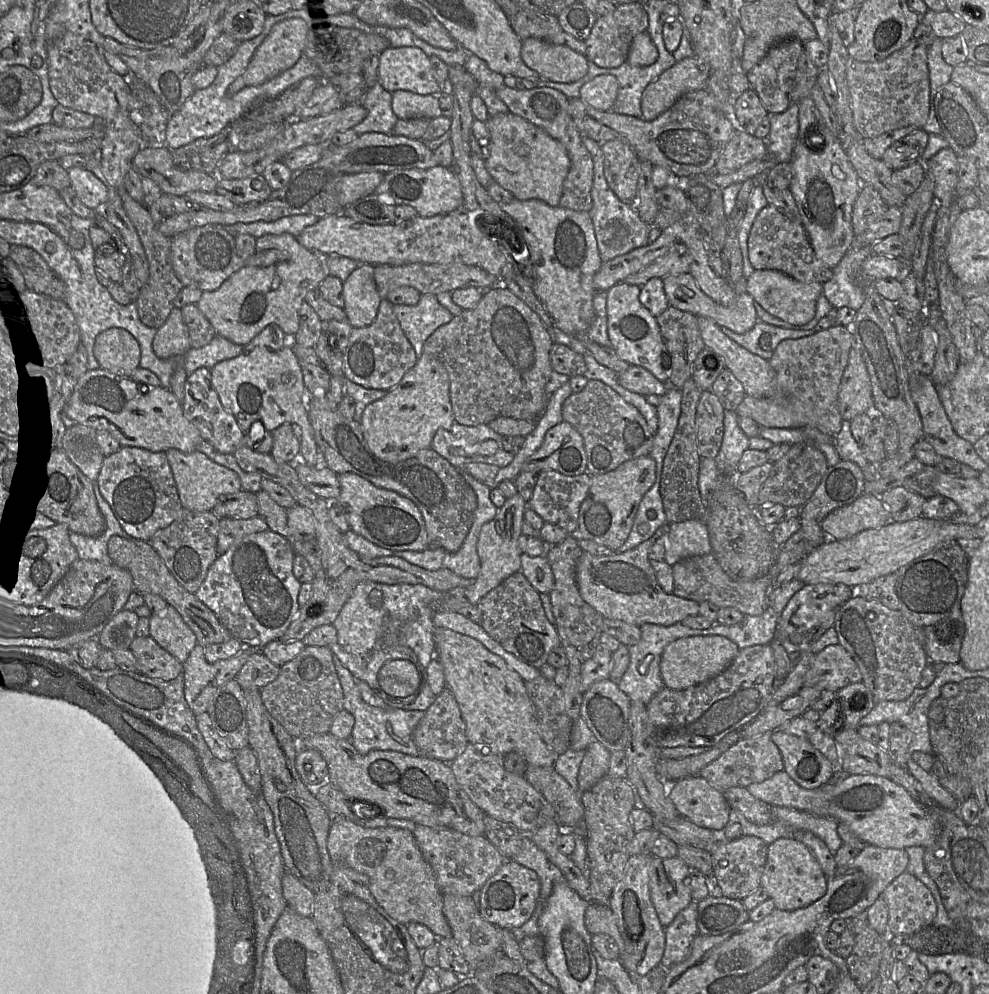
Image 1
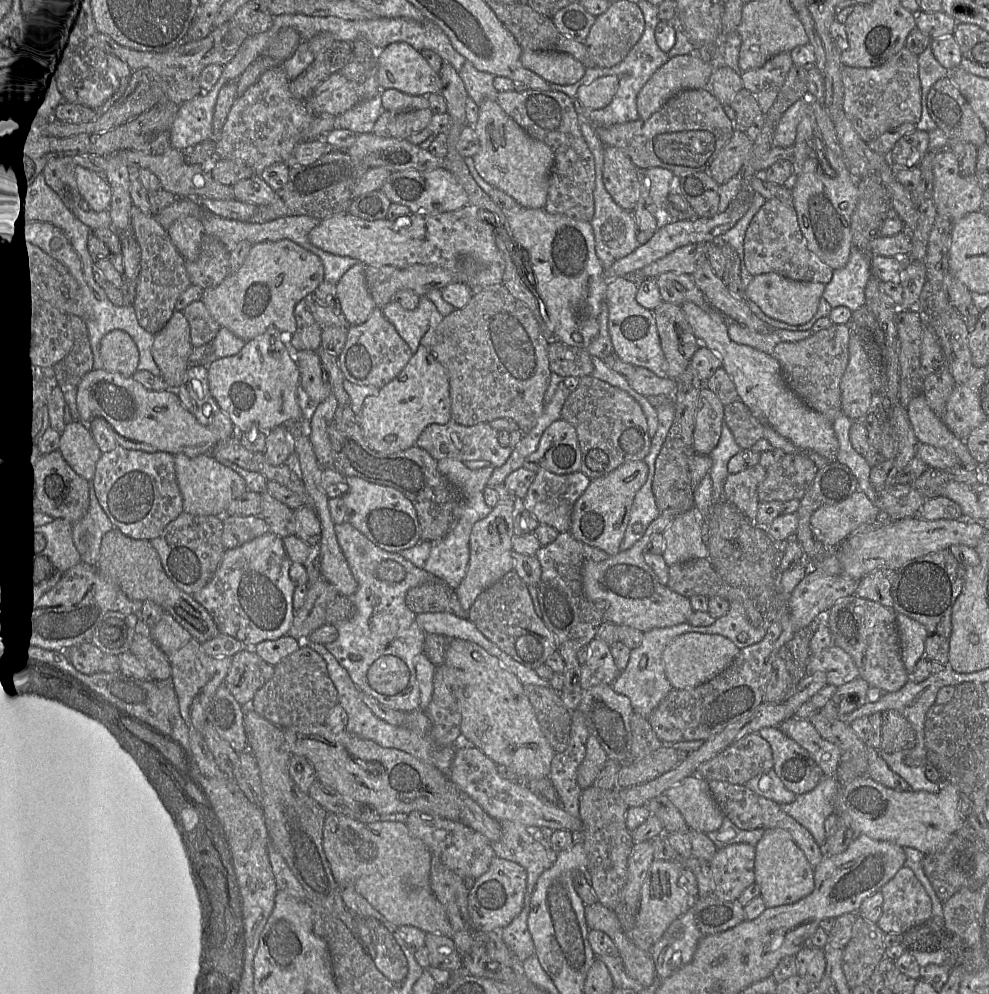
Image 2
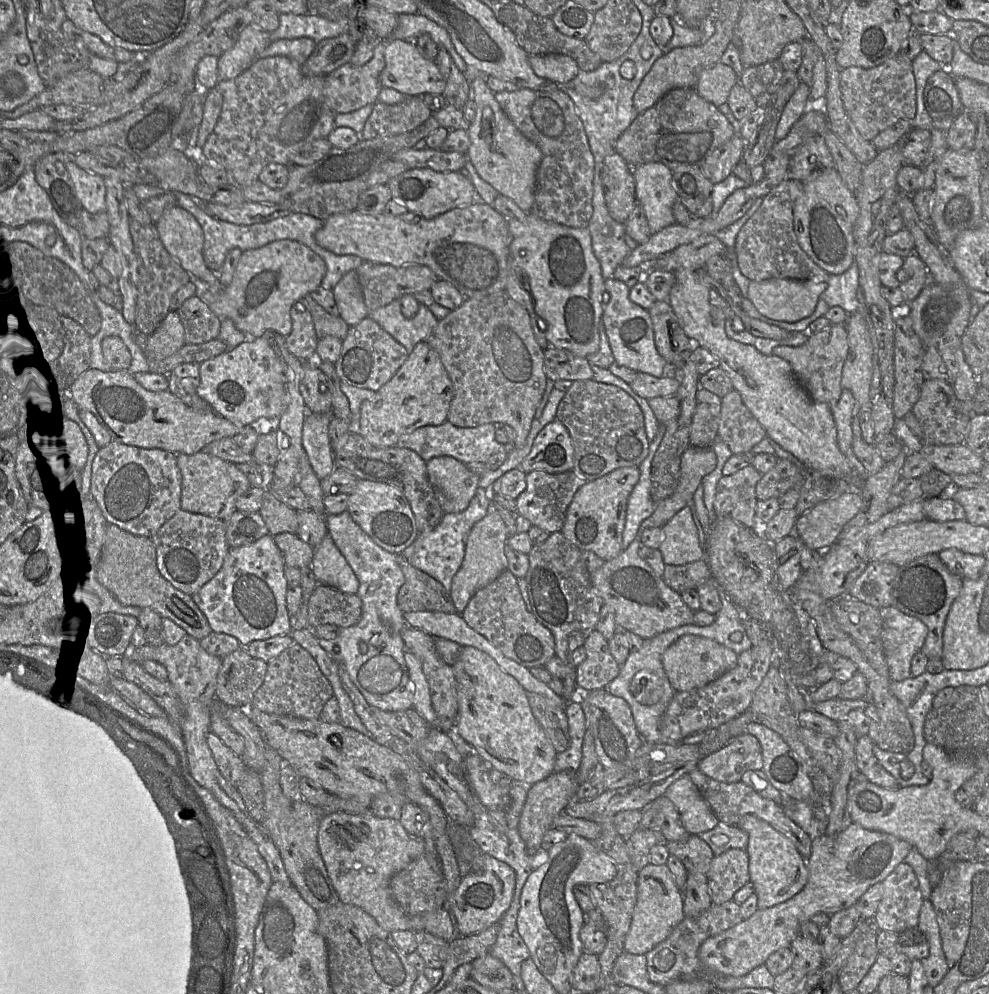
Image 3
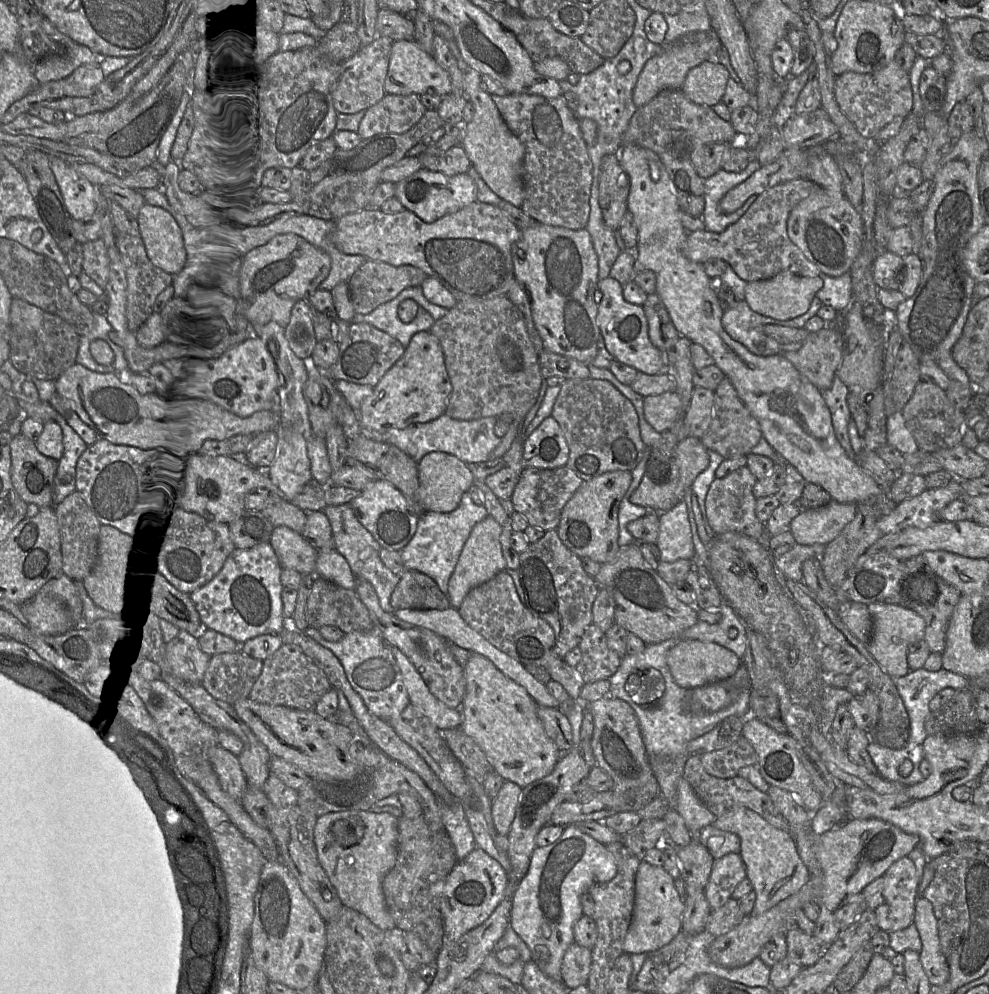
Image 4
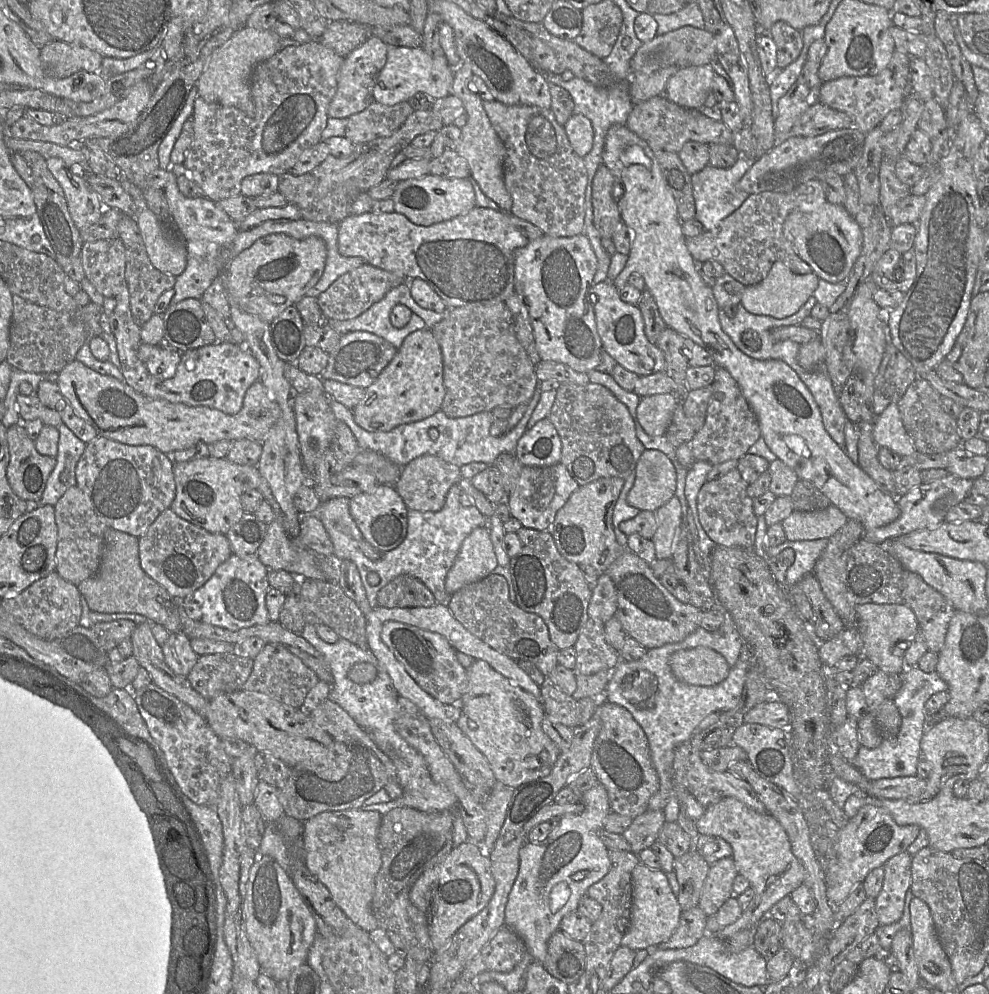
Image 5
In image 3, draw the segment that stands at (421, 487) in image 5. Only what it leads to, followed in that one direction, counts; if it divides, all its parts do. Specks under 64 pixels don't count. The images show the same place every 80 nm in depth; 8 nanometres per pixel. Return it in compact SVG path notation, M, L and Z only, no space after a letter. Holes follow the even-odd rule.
M452 456L433 457L427 461L426 469L444 513L457 513L468 507L479 487L479 474Z

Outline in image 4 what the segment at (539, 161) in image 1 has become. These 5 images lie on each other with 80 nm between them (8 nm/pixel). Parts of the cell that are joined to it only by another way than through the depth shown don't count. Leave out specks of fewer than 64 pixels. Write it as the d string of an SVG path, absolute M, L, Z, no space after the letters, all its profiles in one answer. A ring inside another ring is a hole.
M467 66L464 70L463 96L473 106L473 117L467 124L463 124L463 136L460 146L466 152L471 166L500 199L521 208L524 198L522 182L522 162L525 148L514 135L501 114L492 97L480 86L481 74Z

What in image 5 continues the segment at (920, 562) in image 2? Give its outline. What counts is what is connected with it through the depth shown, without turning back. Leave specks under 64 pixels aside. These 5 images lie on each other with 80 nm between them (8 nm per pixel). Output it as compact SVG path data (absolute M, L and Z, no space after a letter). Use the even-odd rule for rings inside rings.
M905 569L903 604L914 612L928 650L939 653L944 646L949 623L956 611L952 604L921 576Z

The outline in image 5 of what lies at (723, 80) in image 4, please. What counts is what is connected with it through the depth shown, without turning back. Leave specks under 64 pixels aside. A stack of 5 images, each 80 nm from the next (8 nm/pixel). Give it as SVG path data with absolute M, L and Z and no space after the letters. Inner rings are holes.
M711 64L681 67L668 80L665 96L680 106L700 109L713 92L715 75Z

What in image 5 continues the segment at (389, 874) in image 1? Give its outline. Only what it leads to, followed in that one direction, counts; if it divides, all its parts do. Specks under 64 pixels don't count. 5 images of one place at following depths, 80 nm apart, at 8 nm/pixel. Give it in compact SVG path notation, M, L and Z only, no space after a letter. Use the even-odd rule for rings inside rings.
M349 809L322 812L304 822L303 843L308 870L328 888L334 902L344 914L355 925L367 932L378 929L371 904L375 890L375 878L382 864L377 838L381 820L382 814L377 811Z

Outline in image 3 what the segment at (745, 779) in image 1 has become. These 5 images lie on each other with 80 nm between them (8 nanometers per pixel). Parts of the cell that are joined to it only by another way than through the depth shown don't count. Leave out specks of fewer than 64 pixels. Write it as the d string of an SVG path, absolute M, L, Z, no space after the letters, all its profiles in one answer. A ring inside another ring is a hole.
M743 733L720 750L704 756L698 763L699 770L720 782L735 783L750 770L762 770L762 750L758 739Z

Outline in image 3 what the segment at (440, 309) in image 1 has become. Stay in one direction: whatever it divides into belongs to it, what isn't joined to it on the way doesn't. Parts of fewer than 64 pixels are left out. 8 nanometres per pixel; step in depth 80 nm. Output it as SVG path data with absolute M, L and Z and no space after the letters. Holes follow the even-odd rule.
M400 299L370 312L368 317L403 345L409 354L419 342L425 341L439 322L437 316L435 317L431 310L422 303L414 317L404 317Z

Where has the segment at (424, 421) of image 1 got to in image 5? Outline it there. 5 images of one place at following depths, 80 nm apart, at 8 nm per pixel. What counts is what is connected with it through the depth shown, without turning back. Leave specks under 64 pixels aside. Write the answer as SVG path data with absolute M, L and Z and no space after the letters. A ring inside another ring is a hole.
M424 328L412 332L375 382L365 389L364 397L353 408L355 422L367 431L385 432L434 415L441 410L445 397L443 375L443 356L432 331Z

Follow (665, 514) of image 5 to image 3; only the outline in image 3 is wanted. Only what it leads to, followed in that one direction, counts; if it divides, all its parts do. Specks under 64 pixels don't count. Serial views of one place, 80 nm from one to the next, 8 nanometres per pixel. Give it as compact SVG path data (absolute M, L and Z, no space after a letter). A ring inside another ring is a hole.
M691 506L677 512L663 527L663 541L659 547L665 565L683 565L706 559L706 549L699 542Z

